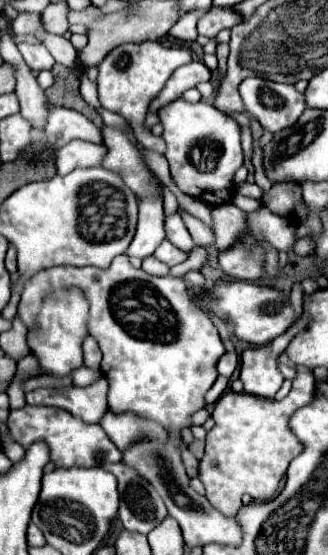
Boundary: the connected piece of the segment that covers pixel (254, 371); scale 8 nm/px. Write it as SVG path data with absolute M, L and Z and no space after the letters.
M303 311L299 321L293 325L293 329L273 339L273 345L259 347L259 349L247 349L243 353L241 381L245 385L245 393L269 399L279 391L283 383L283 375L277 369L277 357L287 349L289 341L307 327L307 321L309 317L305 317L305 311Z

